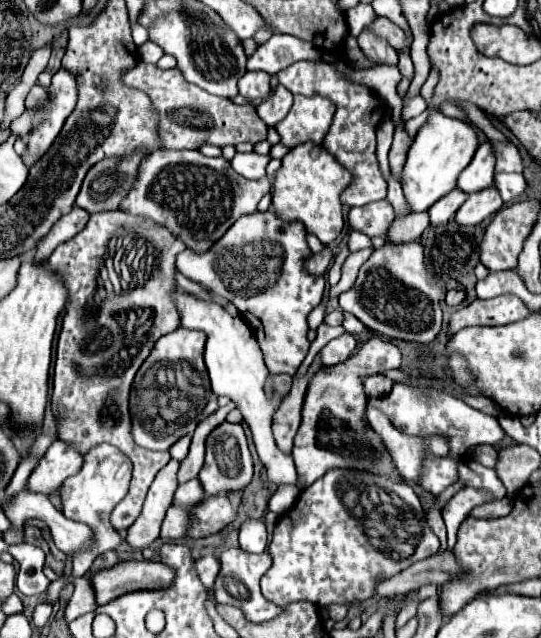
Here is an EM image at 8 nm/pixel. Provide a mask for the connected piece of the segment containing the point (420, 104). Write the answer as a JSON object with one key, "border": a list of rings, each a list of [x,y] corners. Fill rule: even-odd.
{"border":[[[420,94],[414,96],[414,98],[410,98],[410,100],[406,100],[404,108],[402,108],[402,112],[404,112],[406,118],[414,118],[414,116],[422,114],[424,110],[426,110],[426,102],[424,102],[424,98]]]}

